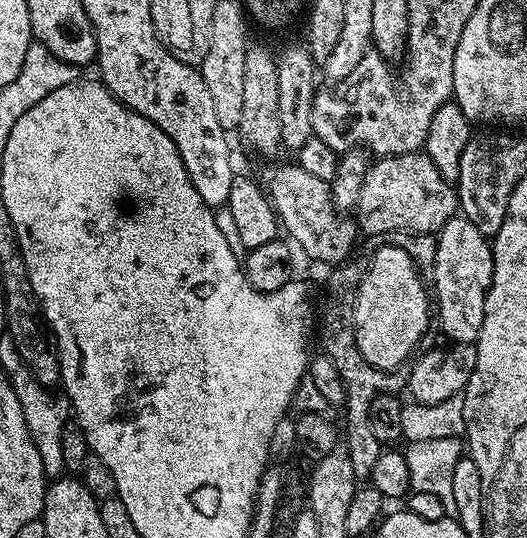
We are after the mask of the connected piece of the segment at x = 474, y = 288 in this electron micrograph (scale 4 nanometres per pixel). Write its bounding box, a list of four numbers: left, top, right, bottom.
[433,217,493,345]

